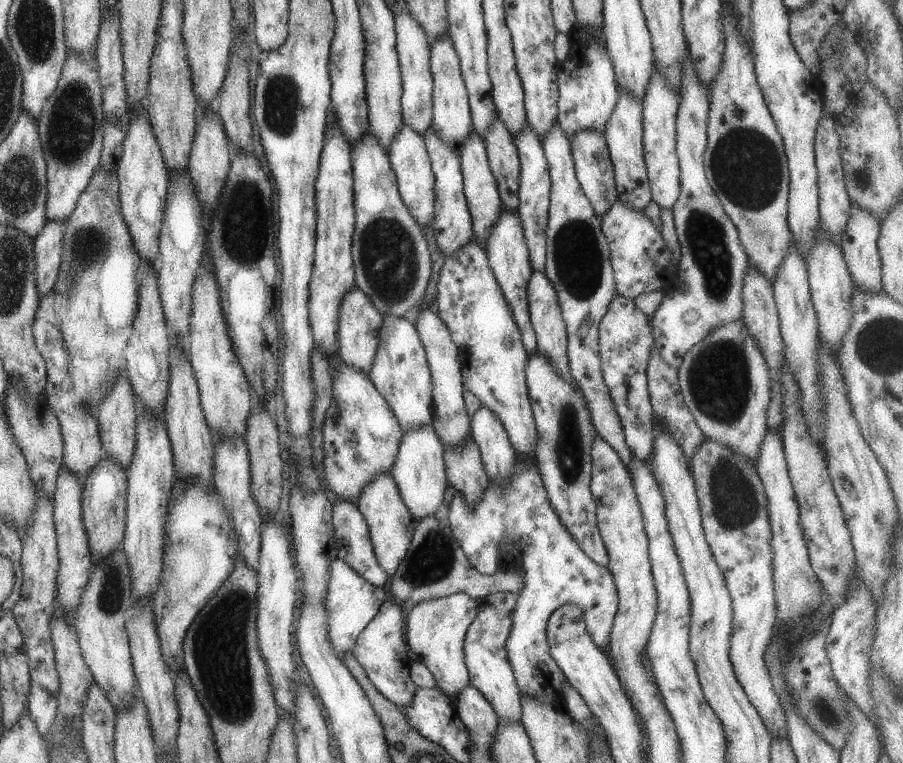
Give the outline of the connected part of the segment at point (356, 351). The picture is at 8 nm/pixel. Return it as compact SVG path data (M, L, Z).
M357 286L350 289L342 297L338 307L335 336L338 360L367 374L376 352L381 324L382 316L373 307L371 300Z

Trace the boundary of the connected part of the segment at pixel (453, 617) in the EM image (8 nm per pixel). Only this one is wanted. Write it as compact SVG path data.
M458 591L447 597L436 597L416 603L404 612L404 640L414 660L431 672L437 688L452 700L469 684L464 660L464 637L478 610L477 600Z

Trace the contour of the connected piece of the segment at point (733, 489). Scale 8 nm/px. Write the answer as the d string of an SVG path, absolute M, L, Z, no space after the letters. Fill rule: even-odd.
M705 437L699 444L699 447L695 448L688 463L698 499L704 538L708 548L711 550L713 560L715 560L719 571L723 574L726 588L732 601L733 625L731 628L731 639L729 640L728 658L733 668L733 673L739 685L743 688L749 703L759 714L760 720L770 736L786 737L784 715L779 707L778 697L774 694L774 689L771 687L762 658L765 646L772 636L776 620L772 537L767 517L767 498L765 497L763 484L751 459L727 447L725 444L710 440L708 437Z

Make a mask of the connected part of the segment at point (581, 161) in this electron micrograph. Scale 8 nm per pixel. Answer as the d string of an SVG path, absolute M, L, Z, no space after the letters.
M576 131L570 138L570 152L574 163L574 172L584 196L600 218L617 199L614 184L614 171L607 151L604 134L598 131Z

